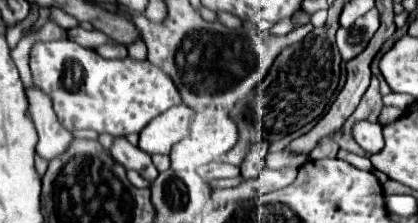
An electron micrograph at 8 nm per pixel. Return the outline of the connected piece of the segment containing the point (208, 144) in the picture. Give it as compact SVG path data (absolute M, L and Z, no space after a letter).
M210 107L206 111L198 111L192 117L188 135L180 143L176 143L172 147L172 153L170 153L172 169L176 169L176 171L180 171L180 169L196 169L196 167L200 167L204 163L218 161L236 143L238 143L238 125L232 121L228 111L224 111L220 107Z

